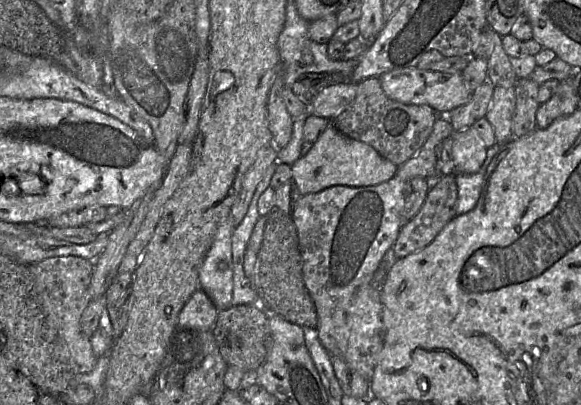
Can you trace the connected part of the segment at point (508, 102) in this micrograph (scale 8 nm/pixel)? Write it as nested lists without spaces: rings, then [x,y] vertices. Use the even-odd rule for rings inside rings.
[[[494,87],[486,118],[493,127],[497,144],[507,143],[512,136],[512,116],[515,110],[514,87]]]

